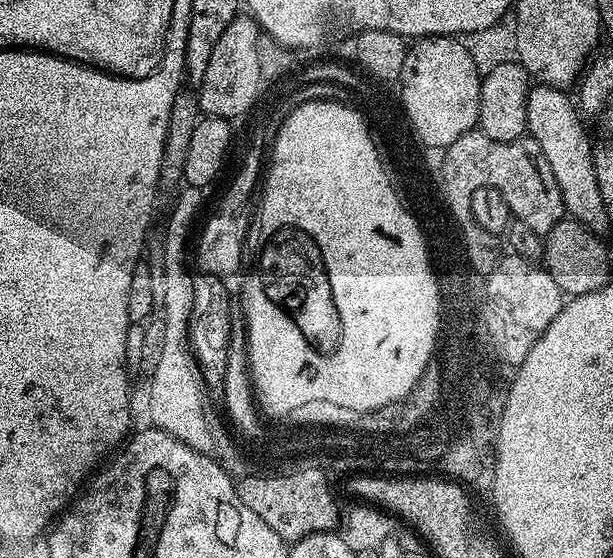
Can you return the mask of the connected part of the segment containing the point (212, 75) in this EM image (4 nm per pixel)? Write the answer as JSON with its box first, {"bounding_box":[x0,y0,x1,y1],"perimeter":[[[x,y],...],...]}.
{"bounding_box":[196,18,262,120],"perimeter":[[[236,18],[226,27],[221,40],[214,45],[213,56],[206,67],[203,81],[198,85],[196,98],[201,112],[207,118],[236,120],[244,116],[245,107],[252,99],[254,87],[262,78],[260,65],[256,61],[254,49],[254,27],[252,21],[237,21]]]}

